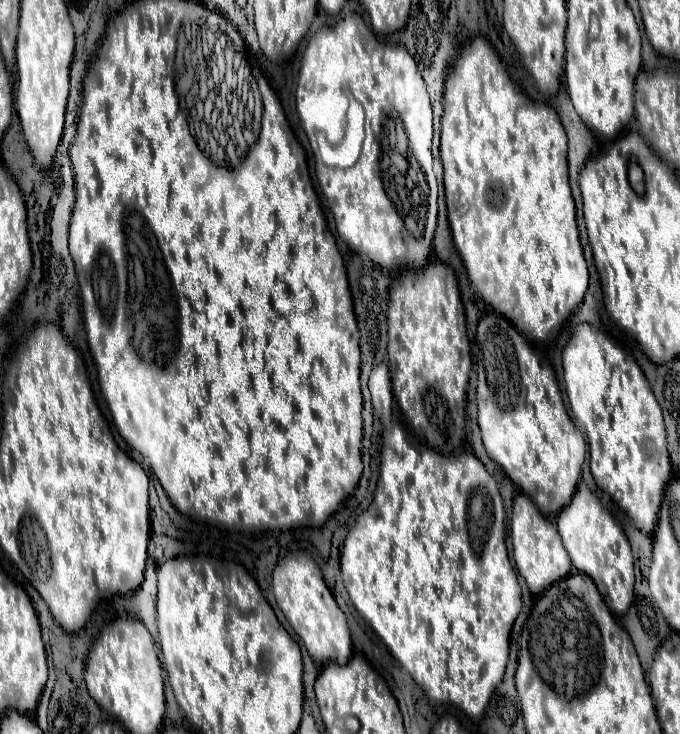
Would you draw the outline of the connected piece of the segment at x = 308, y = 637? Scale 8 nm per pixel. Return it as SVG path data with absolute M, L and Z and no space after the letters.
M295 552L283 558L273 570L273 594L277 598L277 606L289 620L295 634L303 640L309 656L315 664L329 664L337 660L339 664L347 664L351 656L351 636L345 614L339 610L333 594L323 582L321 570L307 552Z

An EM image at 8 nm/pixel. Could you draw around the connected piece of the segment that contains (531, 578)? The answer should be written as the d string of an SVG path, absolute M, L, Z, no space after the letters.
M519 494L513 504L513 516L511 516L511 540L513 540L513 558L517 564L519 574L525 578L529 590L533 596L539 596L543 590L547 590L553 582L569 576L571 572L571 560L563 548L563 542L559 538L559 532L553 522L549 522L531 502L529 496Z

